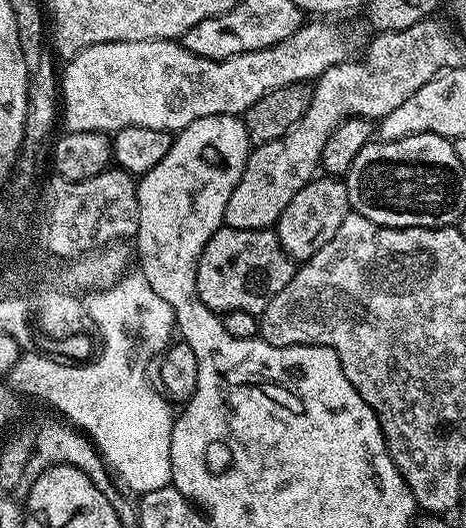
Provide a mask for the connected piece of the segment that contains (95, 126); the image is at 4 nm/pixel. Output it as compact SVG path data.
M309 22L302 23L301 29L295 34L291 34L291 38L287 38L275 46L267 46L263 50L255 50L254 52L244 52L241 56L232 56L226 60L203 58L199 54L187 50L184 43L177 40L144 40L143 42L107 42L106 44L96 44L90 48L84 48L84 50L72 57L66 63L69 65L65 68L65 77L64 74L60 77L59 92L63 97L63 122L65 118L66 124L64 127L71 132L103 132L112 134L119 131L120 128L126 128L127 126L147 126L155 130L163 130L170 134L176 134L182 128L187 127L188 124L195 122L199 118L243 114L252 104L259 102L259 98L263 98L263 94L267 94L271 90L279 90L279 86L316 81L317 77L321 76L331 66L341 64L353 55L353 36L351 33L344 32L337 24L309 24Z

